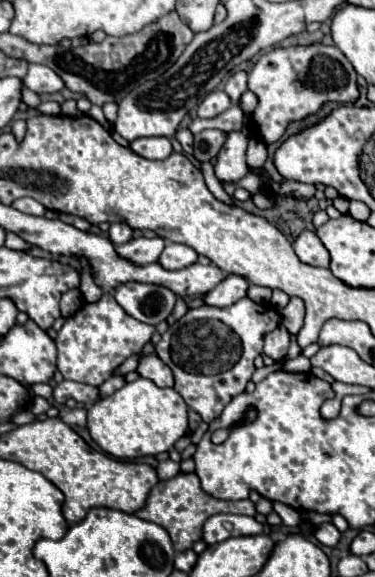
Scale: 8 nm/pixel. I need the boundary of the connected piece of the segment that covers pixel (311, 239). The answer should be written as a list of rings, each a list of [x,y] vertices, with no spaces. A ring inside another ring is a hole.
[[[304,231],[294,241],[294,251],[300,257],[302,263],[314,265],[314,267],[328,267],[330,265],[330,253],[318,239],[314,231]]]

